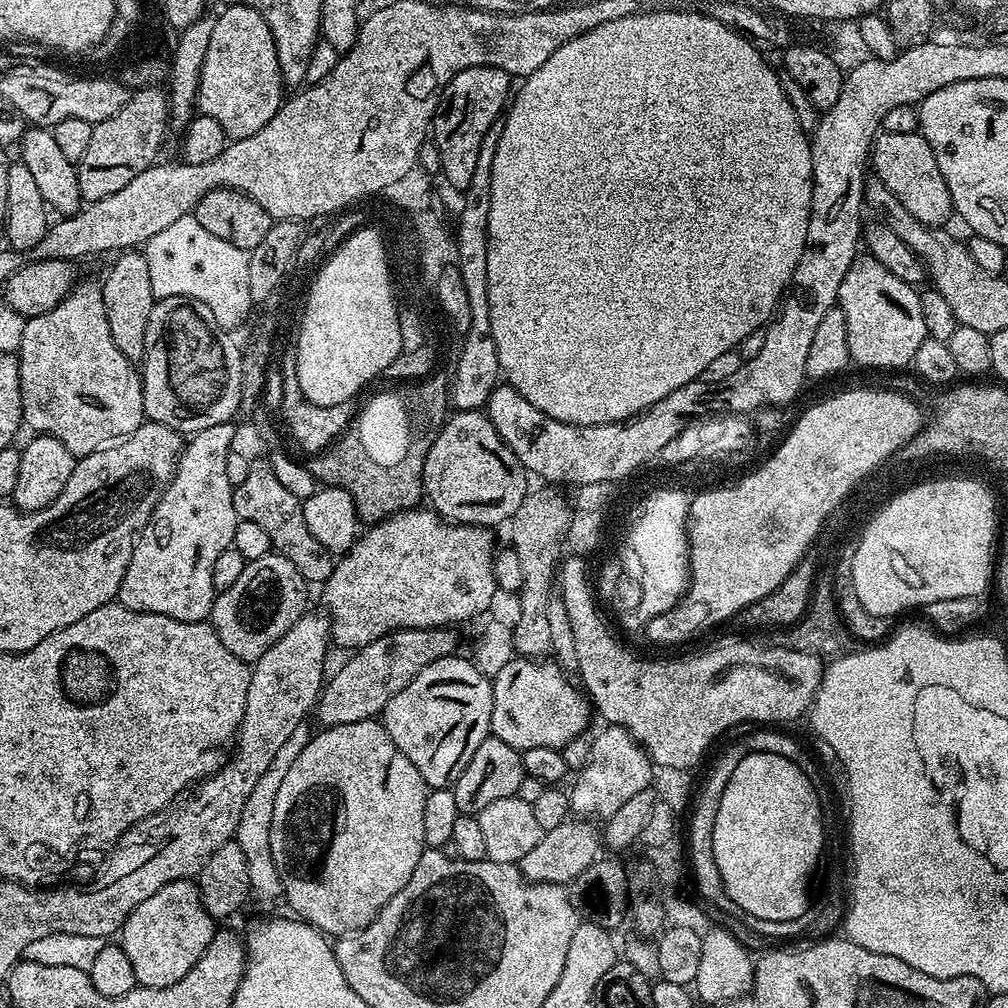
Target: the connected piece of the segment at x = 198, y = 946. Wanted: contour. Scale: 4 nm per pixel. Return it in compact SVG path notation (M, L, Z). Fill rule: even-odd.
M175 880L158 894L150 894L126 918L118 933L120 949L134 966L134 978L142 988L174 986L178 978L190 974L190 966L202 958L206 946L218 931L213 916L208 913L200 897L200 889L192 880Z

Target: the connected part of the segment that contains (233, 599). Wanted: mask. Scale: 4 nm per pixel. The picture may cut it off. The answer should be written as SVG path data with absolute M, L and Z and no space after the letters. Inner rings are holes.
M269 554L245 563L242 575L230 590L219 593L212 601L210 623L216 629L222 646L238 659L255 662L302 618L308 604L310 585L298 574L294 562L279 554Z

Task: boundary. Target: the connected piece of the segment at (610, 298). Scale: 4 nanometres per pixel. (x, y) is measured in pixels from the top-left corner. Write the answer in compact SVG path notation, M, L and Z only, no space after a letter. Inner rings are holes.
M645 10L645 11L643 11L643 12L635 12L635 13L634 13L634 14L633 14L633 15L632 15L632 16L627 16L627 17L626 17L626 18L618 18L618 19L616 19L616 20L615 20L615 21L614 21L614 22L602 22L602 26L594 26L594 30L590 30L590 31L589 31L589 32L587 32L587 33L586 33L586 34L582 34L582 35L581 35L581 36L579 36L579 37L578 37L578 38L574 38L574 39L573 39L573 40L571 40L571 41L570 41L570 42L566 42L566 46L561 46L561 48L560 48L560 49L558 49L558 50L554 50L554 54L550 54L550 58L546 58L546 62L542 62L542 66L538 66L538 70L534 70L534 74L530 74L530 75L529 75L529 76L526 76L526 77L523 77L523 80L522 80L522 83L521 83L521 84L524 84L524 85L522 85L522 86L521 86L521 88L520 88L520 89L518 89L518 88L519 88L519 87L517 87L517 88L516 88L516 89L515 89L515 92L514 92L514 95L513 95L513 96L512 96L512 97L511 97L511 100L510 100L510 107L509 107L509 108L508 108L508 109L507 109L507 112L506 112L506 115L505 115L505 116L504 116L504 117L503 117L503 120L502 120L502 123L503 123L503 126L504 126L504 129L503 129L503 130L502 130L502 138L498 138L498 150L494 150L494 162L493 162L493 163L492 163L492 169L491 169L491 170L490 170L490 218L489 218L489 219L488 219L488 249L487 249L487 250L486 250L486 290L487 290L487 291L488 291L488 293L489 293L489 294L490 294L490 330L491 330L491 331L492 331L492 337L493 337L493 338L494 338L494 346L498 346L498 362L499 362L499 363L500 363L500 370L501 370L501 373L502 373L502 376L503 376L503 379L504 379L504 380L505 380L505 381L507 381L507 383L508 383L508 384L509 384L509 385L511 385L511 387L513 387L513 388L515 388L515 389L516 389L516 392L517 392L517 393L518 393L518 394L522 394L522 398L526 398L526 402L530 402L530 403L531 403L531 404L532 404L532 405L533 405L533 406L535 406L535 408L536 408L536 409L537 409L537 410L538 410L538 411L539 411L539 412L544 412L544 413L546 413L546 414L547 414L547 415L548 415L548 416L549 416L549 417L550 417L550 418L554 418L554 419L555 419L555 420L560 420L560 421L561 421L561 422L563 422L563 424L614 424L614 423L617 423L617 422L627 422L627 421L629 421L629 420L631 420L631 419L632 419L632 417L634 417L634 416L639 416L639 415L640 415L640 413L642 413L642 412L645 412L645 411L646 411L646 409L647 409L647 408L649 408L649 407L650 407L650 406L654 406L654 402L658 402L658 401L659 401L659 400L661 400L661 399L662 399L662 398L666 398L666 394L670 394L670 393L672 393L672 391L673 391L673 390L678 390L678 386L686 386L686 385L687 385L687 384L689 384L689 383L690 383L690 381L692 381L692 380L699 380L699 379L701 379L701 377L703 377L703 376L704 376L704 375L705 375L705 373L704 373L704 371L706 371L706 370L707 370L707 368L708 368L708 367L710 367L710 366L711 366L711 364L712 364L712 363L714 363L714 362L715 362L715 360L720 360L720 359L722 359L722 358L723 358L723 356L724 356L724 355L726 355L726 354L727 354L727 352L728 352L728 351L730 351L730 350L731 350L731 348L732 348L732 351L733 351L733 350L736 350L736 349L739 349L739 347L740 347L740 343L741 343L741 342L742 342L742 338L746 338L746 334L754 334L754 330L758 330L758 329L759 329L759 328L763 328L763 327L765 327L765 325L767 325L767 324L768 324L768 323L769 323L769 321L771 321L771 319L772 319L772 317L773 317L773 315L774 315L774 313L775 313L775 312L776 312L776 311L777 311L777 308L778 308L778 305L779 305L779 304L780 304L780 303L781 303L781 301L783 301L783 299L784 299L784 293L785 293L785 292L787 292L787 290L788 290L788 283L790 283L790 281L792 281L792 275L793 275L793 274L794 274L794 270L795 270L795 269L796 269L796 267L797 267L797 266L798 266L798 258L802 258L802 250L803 250L803 249L804 249L804 247L805 247L805 246L806 246L806 230L807 230L807 229L808 229L808 219L809 219L809 218L810 218L810 202L811 202L811 201L812 201L812 146L811 146L811 143L810 143L810 136L809 136L809 133L807 133L807 132L804 132L804 131L803 131L803 130L802 130L802 126L798 126L798 118L794 118L794 106L790 106L790 102L789 102L789 101L788 101L788 99L787 99L787 98L786 98L786 94L785 94L785 93L784 93L784 91L783 91L783 90L782 90L782 86L781 86L781 85L780 85L780 76L779 76L779 75L778 75L778 72L775 72L775 70L774 70L774 69L772 69L772 68L771 68L771 66L770 66L770 65L768 65L768 64L767 64L767 62L766 62L766 61L764 61L764 56L763 56L763 54L762 54L762 53L760 53L760 52L763 52L763 51L761 51L761 49L760 49L760 48L759 48L759 47L757 47L757 45L756 45L756 44L755 44L755 43L753 43L753 41L751 41L751 40L749 40L749 39L748 39L748 37L747 37L747 36L745 36L745 35L743 35L743 34L741 34L741 33L739 33L739 32L735 32L735 31L734 31L734 30L730 30L730 29L729 29L729 28L727 28L727 27L726 27L726 26L722 26L722 22L718 22L718 21L717 21L717 20L716 20L716 19L714 19L714 18L713 18L713 17L712 17L712 16L709 16L709 15L707 15L707 14L705 14L705 13L704 13L704 12L703 12L703 11L700 11L700 12L701 12L701 13L700 13L700 12L660 12L660 11L661 11L661 10Z

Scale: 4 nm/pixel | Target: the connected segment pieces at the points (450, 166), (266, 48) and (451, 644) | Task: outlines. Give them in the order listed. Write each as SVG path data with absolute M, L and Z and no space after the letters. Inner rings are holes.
M478 66L464 68L444 87L444 95L440 98L436 117L432 120L430 139L437 144L440 152L439 175L450 187L463 190L470 186L474 179L474 166L478 166L478 150L482 146L482 138L486 138L486 130L490 130L490 126L501 119L509 103L513 84L513 77L508 76L506 70Z
M239 2L233 3L224 13L219 13L214 22L214 32L210 37L210 46L207 47L206 58L202 64L198 108L201 113L222 126L229 141L250 138L250 134L258 134L262 126L278 114L281 104L286 99L286 85L284 76L278 66L278 54L274 34L270 26L262 18L257 8L247 8Z
M451 627L443 628L400 628L396 632L388 632L382 638L370 642L364 648L357 648L351 653L352 656L336 673L327 677L321 691L316 715L318 714L321 725L324 728L342 726L346 722L362 722L379 717L384 707L415 678L422 669L430 662L438 662L438 658L446 658L457 651L456 636Z

